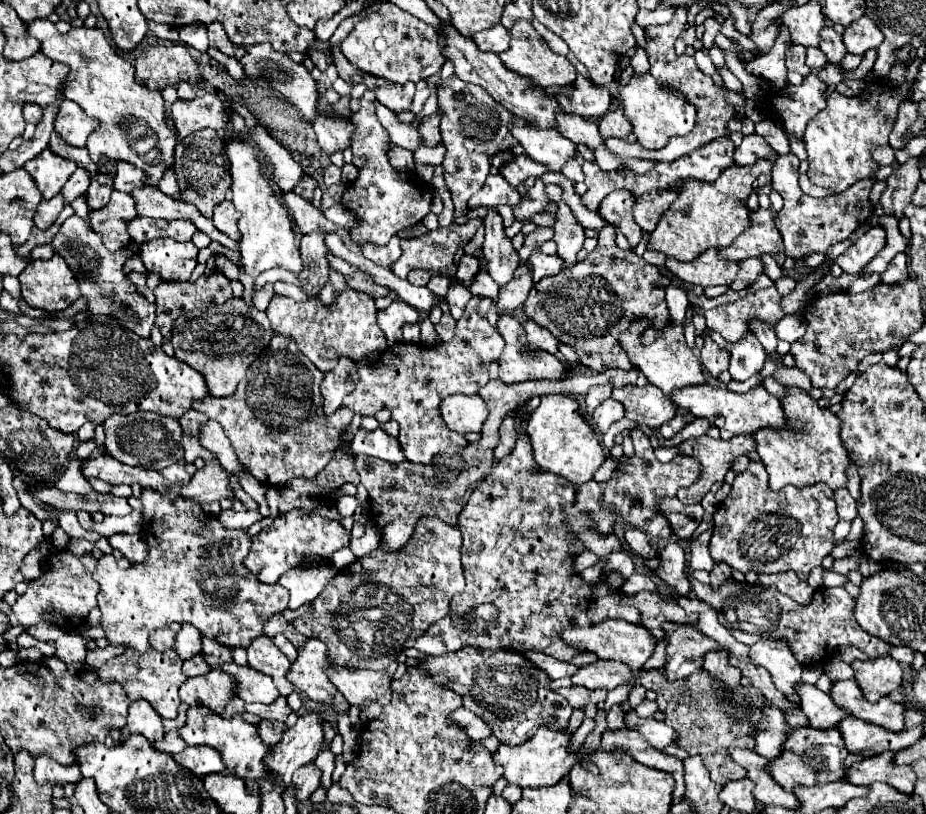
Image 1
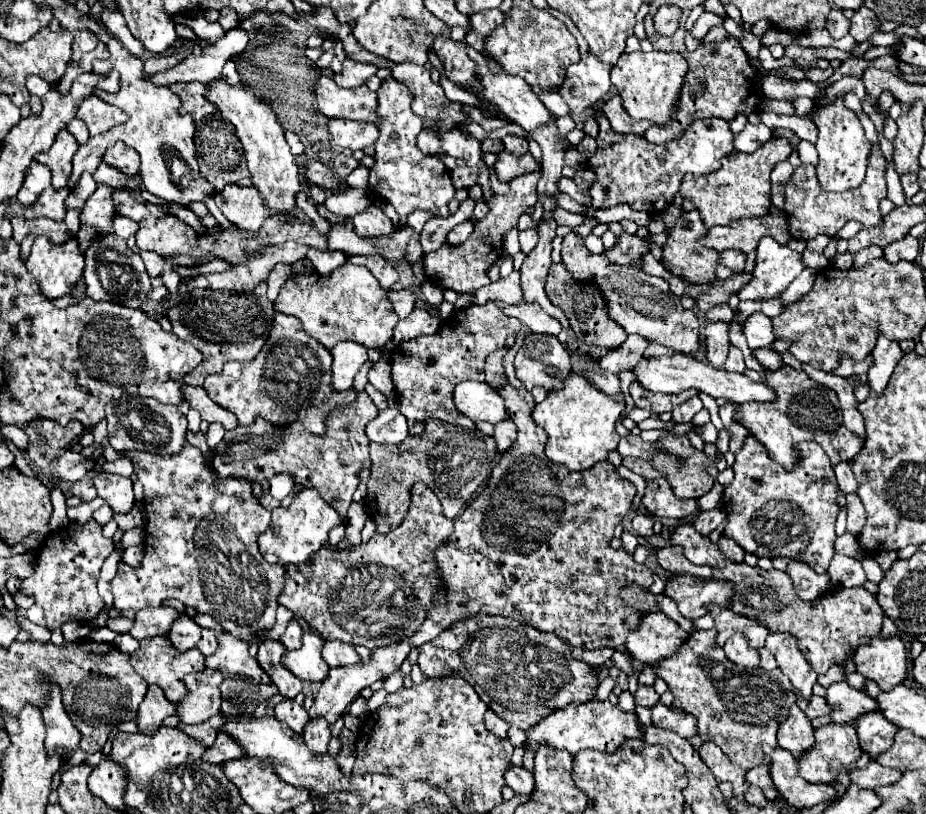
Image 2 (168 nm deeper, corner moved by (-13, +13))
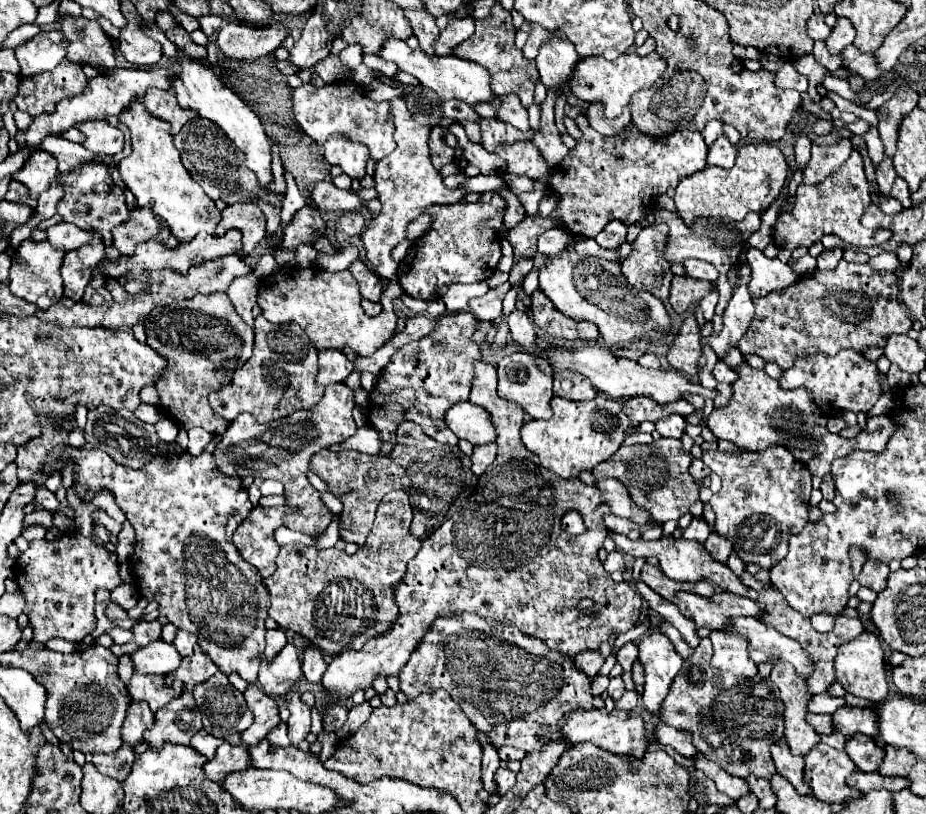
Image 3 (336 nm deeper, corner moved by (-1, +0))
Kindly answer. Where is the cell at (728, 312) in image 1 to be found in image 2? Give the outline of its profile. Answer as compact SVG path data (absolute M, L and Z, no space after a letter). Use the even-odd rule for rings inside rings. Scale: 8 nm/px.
M747 272L737 274L733 278L727 278L727 280L713 280L711 282L713 288L707 294L703 294L703 296L697 298L697 308L703 310L703 312L707 312L707 310L711 310L711 308L715 308L719 304L727 304L729 298L733 294L741 292L747 286L749 280L751 280L751 274L747 274Z

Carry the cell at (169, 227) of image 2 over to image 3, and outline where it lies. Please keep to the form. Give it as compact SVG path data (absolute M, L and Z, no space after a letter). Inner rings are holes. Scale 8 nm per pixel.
M153 205L135 207L129 211L129 219L113 229L113 245L121 255L131 255L135 245L147 241L151 235L161 235L161 239L167 239L171 233L159 225L157 215L153 213Z

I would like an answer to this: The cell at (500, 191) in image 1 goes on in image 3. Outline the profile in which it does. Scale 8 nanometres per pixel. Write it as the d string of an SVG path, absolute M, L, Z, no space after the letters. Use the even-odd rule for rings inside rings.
M515 141L511 145L497 145L495 153L507 159L507 171L527 175L529 179L545 179L549 165L543 159L541 151L531 141Z

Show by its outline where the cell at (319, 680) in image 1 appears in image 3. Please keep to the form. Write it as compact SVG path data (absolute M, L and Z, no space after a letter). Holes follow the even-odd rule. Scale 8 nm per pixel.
M287 643L273 661L267 661L265 655L259 657L259 687L267 695L283 695L291 685L299 683L303 679L303 671L299 665L297 649L293 643Z

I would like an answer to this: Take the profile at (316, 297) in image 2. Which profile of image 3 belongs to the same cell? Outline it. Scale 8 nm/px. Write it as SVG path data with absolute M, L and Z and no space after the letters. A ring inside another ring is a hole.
M281 267L281 271L261 279L259 287L259 307L263 309L263 317L271 323L287 323L295 321L309 335L311 343L323 349L343 349L349 347L357 355L375 353L385 341L389 341L397 327L397 317L393 313L393 303L401 293L399 282L388 282L381 297L383 310L377 317L369 317L361 309L361 295L355 277L345 269L339 273L317 271L317 267Z

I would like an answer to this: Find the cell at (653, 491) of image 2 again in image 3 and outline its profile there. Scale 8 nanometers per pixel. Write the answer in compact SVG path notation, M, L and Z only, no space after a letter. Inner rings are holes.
M601 479L601 481L595 481L595 487L601 491L611 513L615 513L619 517L627 517L633 523L637 523L639 527L645 527L647 523L651 525L651 521L647 519L647 513L643 513L643 509L635 509L635 505L631 505L631 499L627 497L627 489L623 489L623 485L619 485L619 481Z

